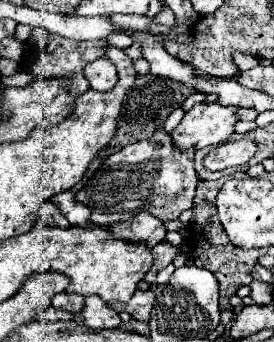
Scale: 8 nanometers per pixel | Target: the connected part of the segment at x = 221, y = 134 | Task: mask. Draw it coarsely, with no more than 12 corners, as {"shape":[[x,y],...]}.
{"shape":[[197,104],[171,132],[179,150],[223,144],[235,108]]}

